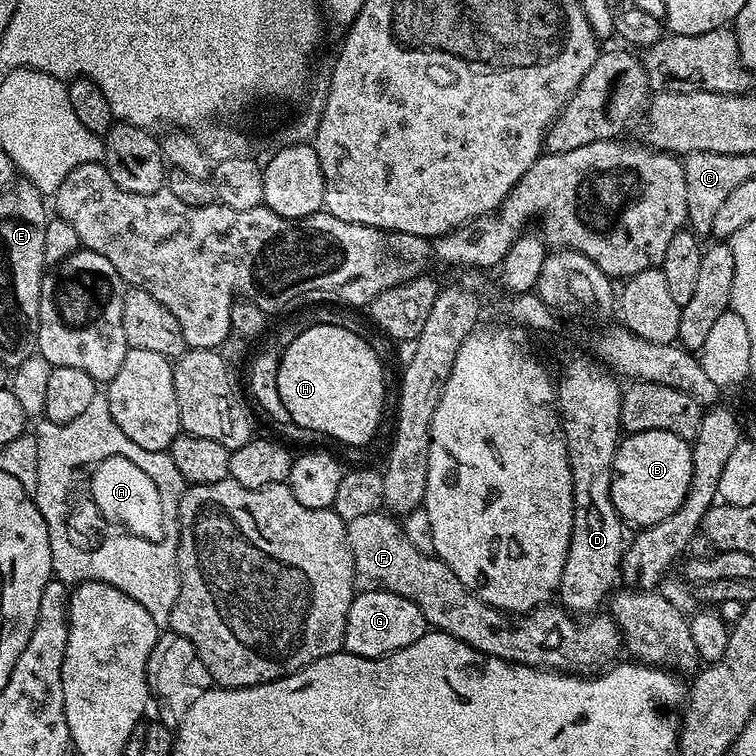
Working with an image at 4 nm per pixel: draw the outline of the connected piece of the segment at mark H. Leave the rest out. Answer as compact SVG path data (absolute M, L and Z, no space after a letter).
M309 324L303 330L297 331L294 342L286 346L286 350L280 359L278 366L278 394L282 398L282 406L288 411L288 420L296 423L300 428L309 428L312 432L321 432L324 436L329 436L332 440L337 440L340 444L368 444L372 440L372 435L380 428L380 415L384 412L384 368L385 365L374 354L372 347L368 345L358 334L346 330L342 326L333 324Z

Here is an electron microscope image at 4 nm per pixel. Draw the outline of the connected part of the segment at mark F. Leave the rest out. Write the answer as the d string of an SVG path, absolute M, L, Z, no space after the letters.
M381 510L347 521L348 545L354 562L357 589L365 592L389 592L398 594L402 598L410 598L410 602L418 605L426 622L435 631L450 634L466 642L471 648L477 648L485 656L509 660L511 664L525 664L531 668L546 668L577 676L592 676L603 673L609 665L621 659L624 638L620 635L620 628L611 615L592 614L581 619L584 621L579 624L576 621L579 619L567 608L549 602L533 608L531 612L517 615L513 619L509 613L482 602L482 598L478 598L476 593L470 591L460 581L458 574L454 574L454 570L450 570L450 566L446 566L446 562L442 562L439 556L417 550L411 544L410 538L406 538L403 527L397 521L395 524L391 519L395 520L387 511Z

